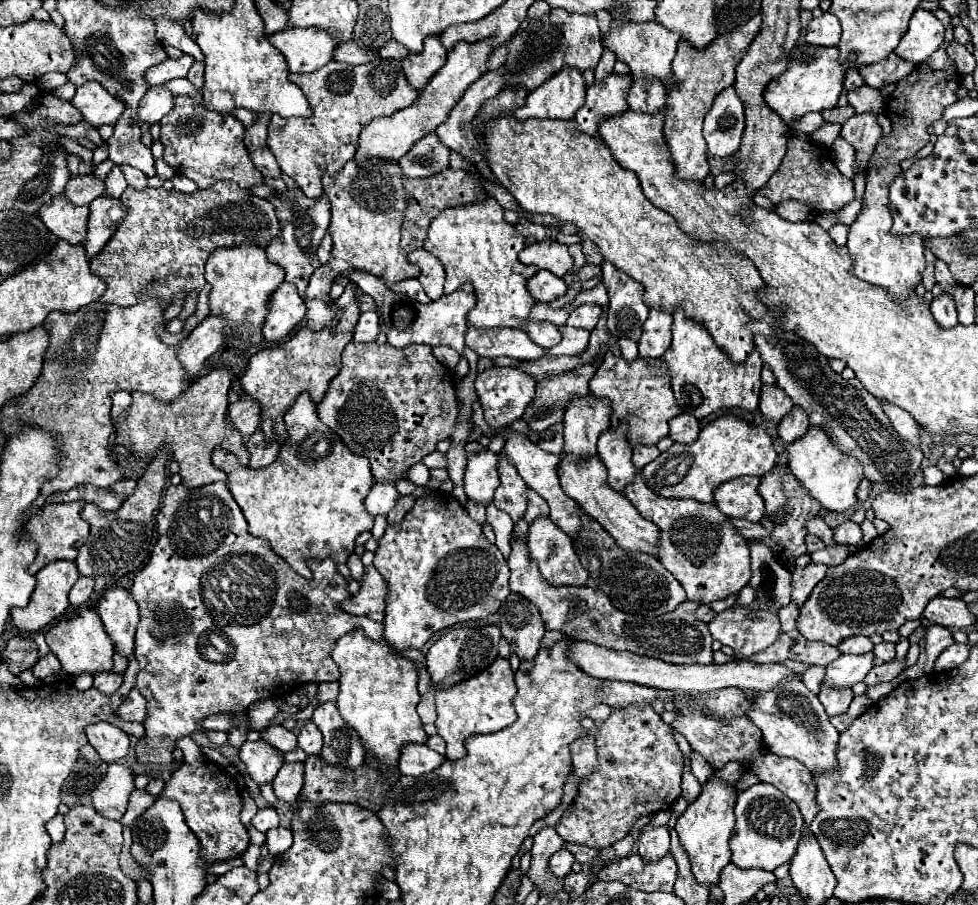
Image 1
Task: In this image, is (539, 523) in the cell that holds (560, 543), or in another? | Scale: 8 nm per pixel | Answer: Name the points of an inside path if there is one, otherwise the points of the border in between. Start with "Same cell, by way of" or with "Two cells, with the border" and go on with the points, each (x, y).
Same cell, by way of (550, 532)

